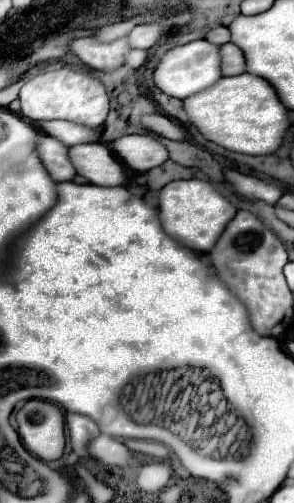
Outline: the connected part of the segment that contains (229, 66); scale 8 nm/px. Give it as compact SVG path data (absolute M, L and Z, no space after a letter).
M223 44L221 46L221 72L223 76L237 76L245 72L245 60L241 48L235 48L235 44Z

